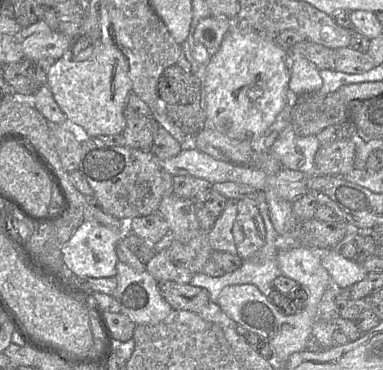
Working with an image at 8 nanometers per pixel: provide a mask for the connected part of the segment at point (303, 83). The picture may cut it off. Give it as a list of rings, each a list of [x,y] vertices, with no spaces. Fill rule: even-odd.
[[[290,57],[290,94],[318,91],[323,85],[319,69],[305,57]]]

